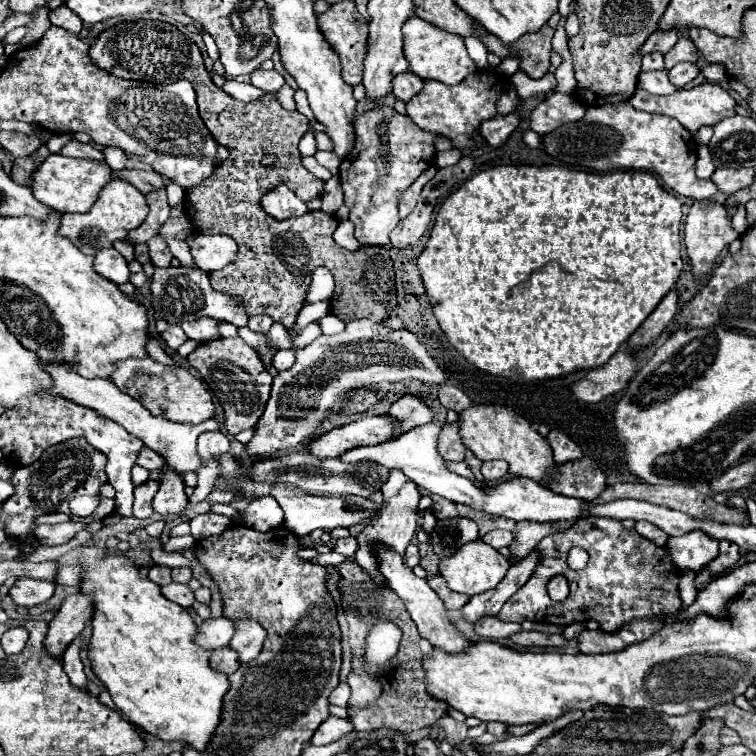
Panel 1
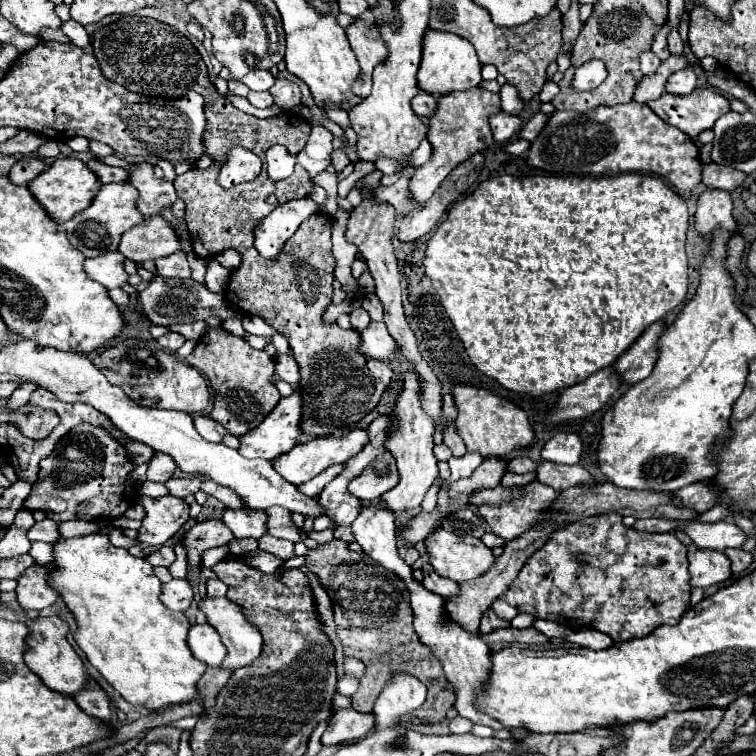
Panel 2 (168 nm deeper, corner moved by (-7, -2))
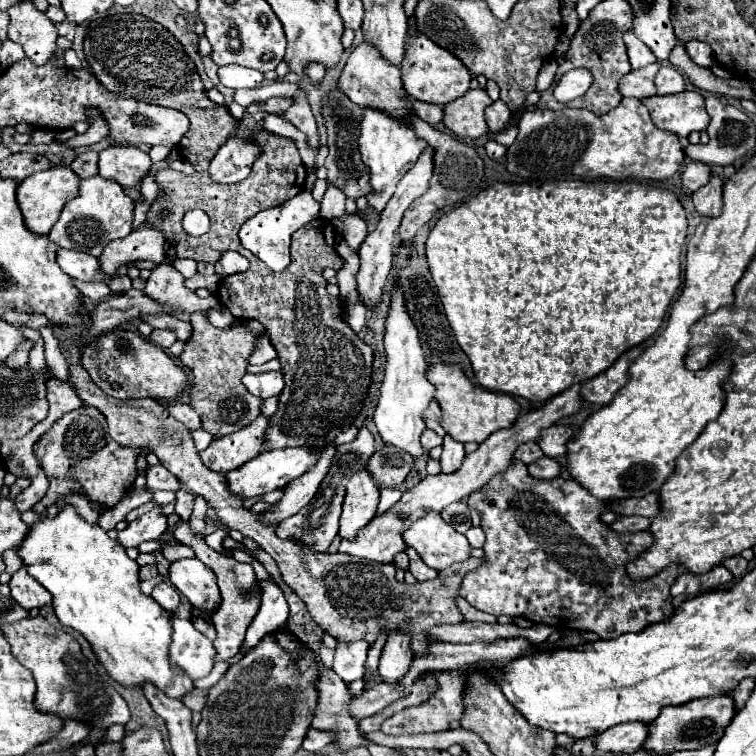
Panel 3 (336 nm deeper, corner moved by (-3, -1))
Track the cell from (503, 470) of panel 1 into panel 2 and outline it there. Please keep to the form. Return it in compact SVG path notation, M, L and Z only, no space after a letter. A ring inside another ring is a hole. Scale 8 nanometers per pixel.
M515 455L509 461L509 471L513 473L531 473L537 469L537 461L531 459L529 455Z

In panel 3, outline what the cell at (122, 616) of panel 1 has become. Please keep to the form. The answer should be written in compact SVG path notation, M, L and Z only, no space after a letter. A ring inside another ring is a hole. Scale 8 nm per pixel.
M65 506L57 518L45 516L31 524L19 554L27 572L51 592L59 624L85 636L115 682L125 688L143 688L143 672L147 672L147 682L169 698L181 698L193 690L193 680L169 662L173 614L141 592L139 564L101 526L87 524L73 506Z

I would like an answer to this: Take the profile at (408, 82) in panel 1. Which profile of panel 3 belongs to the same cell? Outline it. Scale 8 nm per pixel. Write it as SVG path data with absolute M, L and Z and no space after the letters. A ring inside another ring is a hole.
M413 100L413 110L415 110L415 114L417 114L421 120L425 120L425 122L429 122L429 124L439 124L439 122L443 120L443 108L441 108L441 106Z

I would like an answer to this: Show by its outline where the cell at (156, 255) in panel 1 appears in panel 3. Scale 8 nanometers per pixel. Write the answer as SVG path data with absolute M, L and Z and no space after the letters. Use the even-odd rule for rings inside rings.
M163 262L151 270L145 292L147 296L163 302L167 310L181 308L187 314L209 310L219 304L217 300L201 300L193 290L189 290L185 286L183 274L171 262Z

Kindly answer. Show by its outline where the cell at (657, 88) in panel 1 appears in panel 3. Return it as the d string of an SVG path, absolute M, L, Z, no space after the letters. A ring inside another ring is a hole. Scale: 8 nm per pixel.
M627 32L627 34L623 36L623 40L625 40L625 44L627 44L629 62L631 62L633 68L643 68L643 66L647 66L647 64L651 64L651 62L657 60L657 58L653 56L653 52L651 52L633 32Z

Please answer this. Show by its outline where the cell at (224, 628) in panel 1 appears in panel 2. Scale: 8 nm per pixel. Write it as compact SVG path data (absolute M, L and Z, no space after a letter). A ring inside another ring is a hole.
M193 625L187 633L187 645L195 659L203 661L207 667L219 667L227 655L225 645L219 641L219 633L211 625Z

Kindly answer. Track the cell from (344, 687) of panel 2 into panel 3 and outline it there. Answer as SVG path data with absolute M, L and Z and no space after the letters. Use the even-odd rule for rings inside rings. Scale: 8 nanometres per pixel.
M359 640L359 642L351 642L351 644L339 644L337 652L335 652L335 662L333 662L333 670L335 674L345 682L355 682L363 676L365 672L365 658L367 658L367 642Z

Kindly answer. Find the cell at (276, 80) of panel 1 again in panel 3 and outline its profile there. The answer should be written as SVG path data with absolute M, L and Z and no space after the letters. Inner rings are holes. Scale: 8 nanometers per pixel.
M227 64L218 68L218 76L221 84L233 90L239 88L259 88L263 82L263 74L255 72L253 68L243 68L235 64Z

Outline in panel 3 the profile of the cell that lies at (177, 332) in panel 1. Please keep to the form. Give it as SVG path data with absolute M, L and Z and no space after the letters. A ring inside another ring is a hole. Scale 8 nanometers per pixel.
M153 330L149 336L157 346L161 346L163 350L167 350L173 342L177 342L177 336L171 330Z

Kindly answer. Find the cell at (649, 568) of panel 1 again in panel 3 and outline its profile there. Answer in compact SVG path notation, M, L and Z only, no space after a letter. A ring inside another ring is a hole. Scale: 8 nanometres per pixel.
M511 460L511 466L507 468L507 472L503 472L503 476L495 476L495 480L491 480L483 490L479 490L475 496L471 496L467 500L467 504L471 508L475 508L479 514L481 514L481 528L487 536L487 542L483 546L485 550L485 564L473 572L469 572L465 578L463 578L463 584L461 584L461 596L473 604L477 610L483 610L483 612L489 612L493 616L501 616L501 614L509 614L509 616L523 616L535 624L549 624L549 626L557 626L557 628L565 628L565 626L573 626L573 630L587 630L587 632L595 632L599 638L617 638L621 634L627 634L627 632L641 632L645 626L653 624L653 622L663 622L663 620L669 620L673 616L673 598L671 598L671 584L679 578L681 574L681 566L679 564L671 564L669 568L663 568L661 572L657 572L655 576L651 578L645 578L645 580L633 580L629 574L627 574L627 562L633 562L637 560L643 550L651 548L651 544L655 542L653 536L649 536L649 532L633 532L633 534L619 534L615 532L613 528L609 528L609 524L605 524L601 520L601 512L607 510L605 502L601 502L599 498L591 496L579 482L575 480L565 480L565 478L555 478L555 480L537 480L533 478L529 472L527 472L527 466L525 464L519 464L519 460Z

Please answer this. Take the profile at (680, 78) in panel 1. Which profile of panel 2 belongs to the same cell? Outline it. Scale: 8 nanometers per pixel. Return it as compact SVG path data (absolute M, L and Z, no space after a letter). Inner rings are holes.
M681 69L681 71L675 71L669 75L669 81L667 81L667 93L673 93L673 95L689 95L693 89L695 89L695 83L697 83L697 77L695 77L695 71L693 69Z

